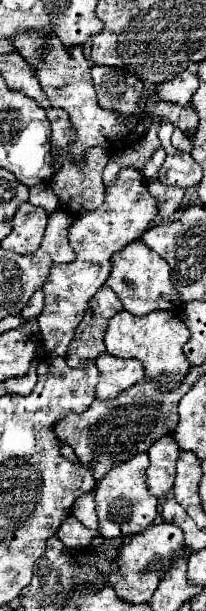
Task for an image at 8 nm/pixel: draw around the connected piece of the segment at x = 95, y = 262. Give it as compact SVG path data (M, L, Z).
M121 169L117 179L105 189L105 201L97 211L79 217L69 229L69 243L77 251L73 263L57 265L51 269L47 283L43 285L45 307L39 315L39 331L43 335L43 345L47 351L59 357L67 355L69 343L77 325L83 319L83 311L91 295L105 283L111 271L111 255L121 251L125 245L141 239L149 229L149 223L157 217L157 201L147 191L147 179L137 169Z

